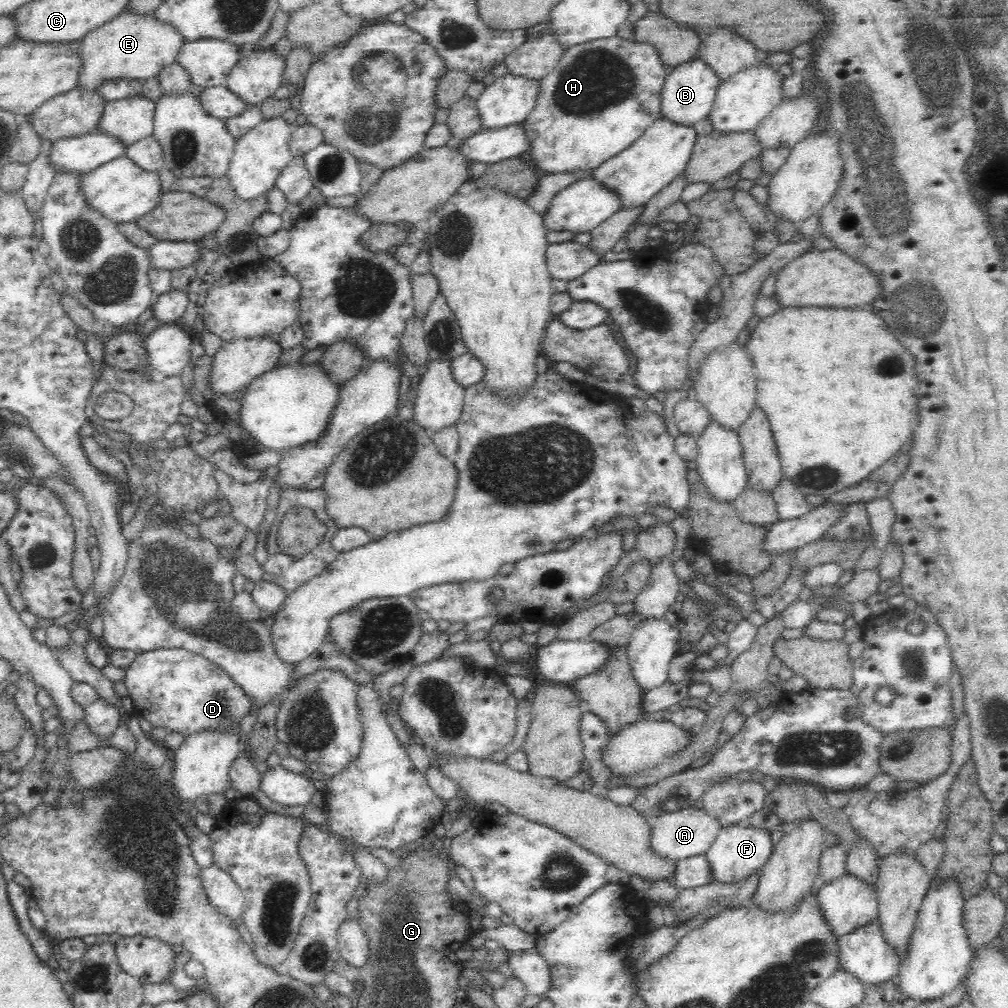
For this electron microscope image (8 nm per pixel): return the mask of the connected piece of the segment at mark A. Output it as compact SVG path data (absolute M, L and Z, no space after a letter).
M692 807L682 808L661 816L649 819L652 834L650 836L650 847L662 855L674 860L680 860L705 852L712 846L718 836L720 824L716 819L710 817L704 809L698 810Z

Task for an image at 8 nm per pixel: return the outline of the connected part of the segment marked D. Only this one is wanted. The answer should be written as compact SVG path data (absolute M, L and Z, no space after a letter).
M157 648L148 652L137 653L135 660L124 669L124 683L127 696L133 702L133 711L153 727L162 727L166 733L180 733L184 738L202 731L218 731L241 735L241 720L252 709L256 708L251 697L236 684L220 666L195 652L183 648Z

